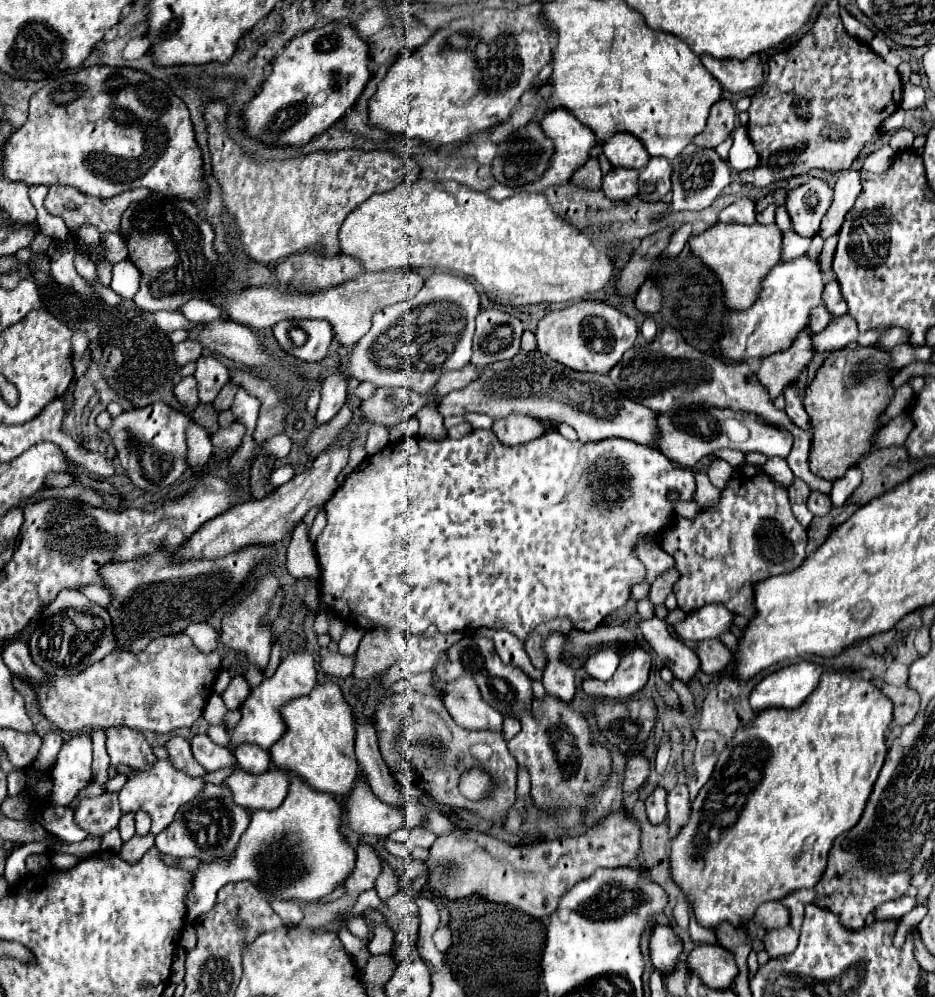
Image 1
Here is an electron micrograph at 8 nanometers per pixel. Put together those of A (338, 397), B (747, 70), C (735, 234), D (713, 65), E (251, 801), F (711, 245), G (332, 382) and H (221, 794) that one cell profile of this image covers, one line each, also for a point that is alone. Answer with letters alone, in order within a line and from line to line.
A G
B D
C F
E
H

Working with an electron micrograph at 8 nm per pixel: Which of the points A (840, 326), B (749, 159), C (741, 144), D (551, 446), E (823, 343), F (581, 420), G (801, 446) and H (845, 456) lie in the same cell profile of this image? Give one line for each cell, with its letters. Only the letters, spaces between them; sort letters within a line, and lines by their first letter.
A E
B C
D
F
G
H

